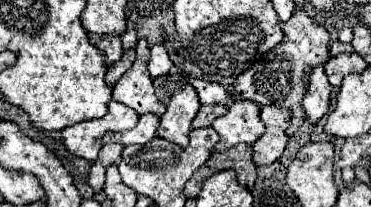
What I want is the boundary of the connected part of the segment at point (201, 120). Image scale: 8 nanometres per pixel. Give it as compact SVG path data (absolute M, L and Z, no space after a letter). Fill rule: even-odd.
M202 105L200 111L198 111L198 115L196 115L196 119L194 119L194 123L192 123L192 127L194 129L208 127L216 117L222 117L226 111L228 111L226 105L216 105L216 107L204 107Z

